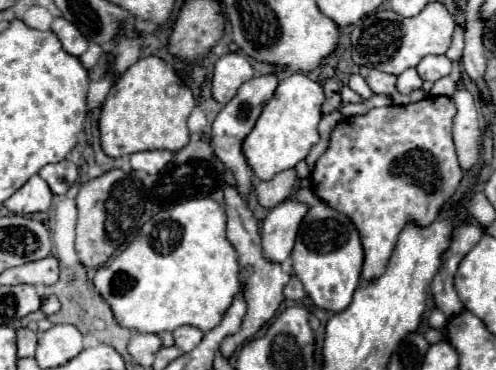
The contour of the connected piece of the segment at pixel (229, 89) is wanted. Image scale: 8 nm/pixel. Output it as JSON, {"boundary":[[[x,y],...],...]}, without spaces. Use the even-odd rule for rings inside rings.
{"boundary":[[[230,52],[222,56],[212,74],[212,96],[220,104],[228,104],[232,96],[236,96],[238,88],[254,78],[254,68],[250,66],[248,58],[238,52]]]}

